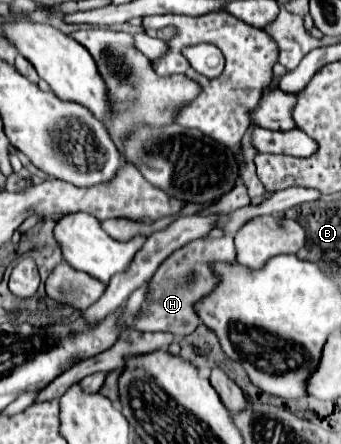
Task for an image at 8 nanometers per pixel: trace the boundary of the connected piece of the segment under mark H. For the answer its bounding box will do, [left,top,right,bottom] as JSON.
[139,236,235,338]

